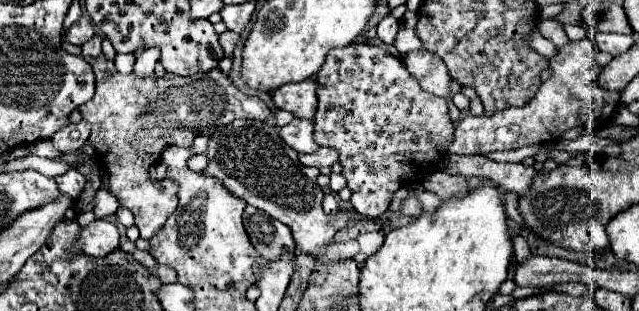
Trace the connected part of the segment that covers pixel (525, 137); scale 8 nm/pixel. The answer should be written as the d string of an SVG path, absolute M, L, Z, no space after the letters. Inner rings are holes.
M592 39L568 41L558 47L556 55L550 57L552 75L540 85L536 95L522 107L510 107L494 115L466 115L454 127L454 139L448 153L456 155L486 155L496 149L518 149L534 143L556 141L564 131L592 123L598 117L602 123L610 121L620 103L620 91L602 89L598 85L600 65L594 59L596 45Z

